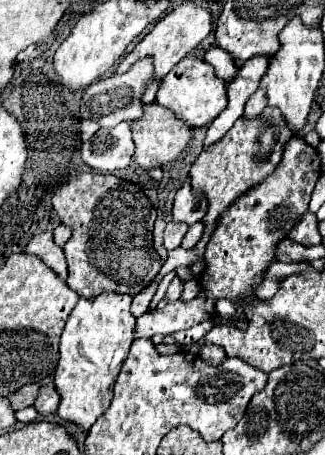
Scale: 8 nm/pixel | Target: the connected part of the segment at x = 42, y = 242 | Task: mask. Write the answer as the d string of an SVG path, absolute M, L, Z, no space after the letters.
M44 231L44 233L38 233L30 239L28 247L26 247L26 253L30 255L38 255L42 261L46 261L46 265L50 265L56 275L64 281L68 271L66 271L66 257L64 257L64 251L62 247L58 247L54 241L52 241L52 231Z

